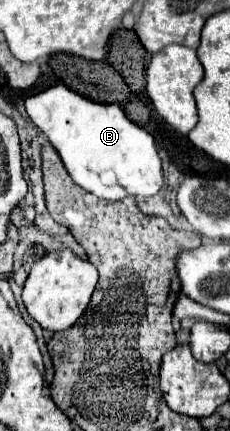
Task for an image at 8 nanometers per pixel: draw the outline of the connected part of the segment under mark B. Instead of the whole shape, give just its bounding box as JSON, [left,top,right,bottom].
[24,85,162,201]

